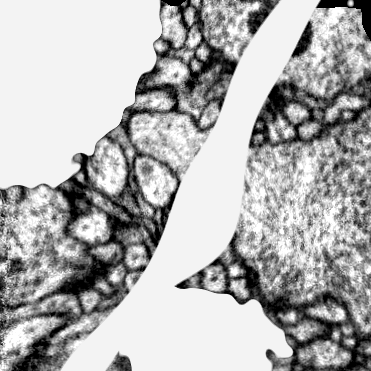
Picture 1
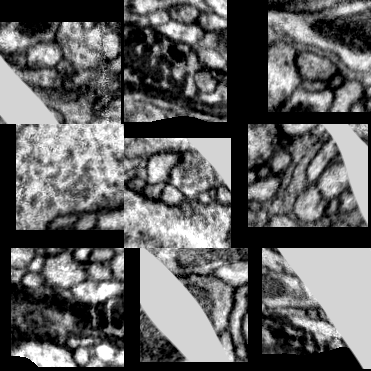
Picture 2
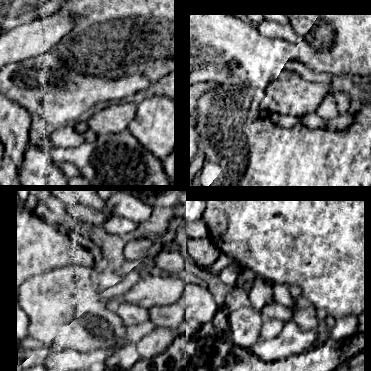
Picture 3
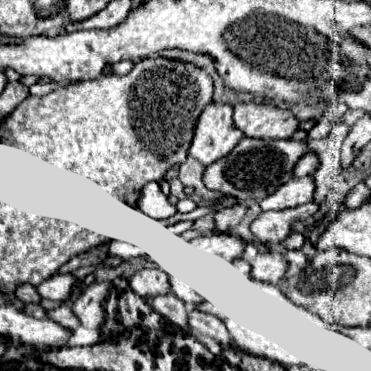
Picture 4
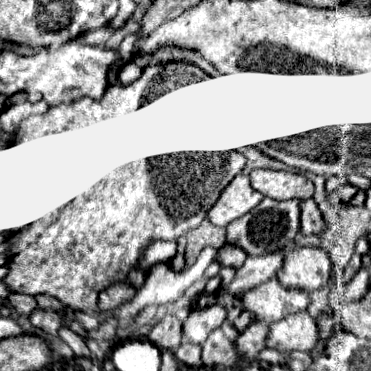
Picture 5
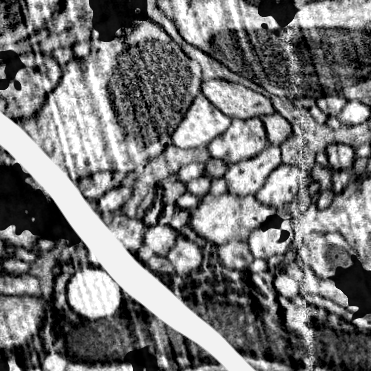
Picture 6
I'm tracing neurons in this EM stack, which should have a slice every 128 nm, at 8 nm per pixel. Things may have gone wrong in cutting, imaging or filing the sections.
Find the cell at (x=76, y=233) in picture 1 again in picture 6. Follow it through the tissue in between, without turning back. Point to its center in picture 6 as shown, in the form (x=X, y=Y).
(x=280, y=188)

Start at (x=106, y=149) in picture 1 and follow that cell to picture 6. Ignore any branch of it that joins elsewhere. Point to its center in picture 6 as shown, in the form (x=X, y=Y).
(x=204, y=122)

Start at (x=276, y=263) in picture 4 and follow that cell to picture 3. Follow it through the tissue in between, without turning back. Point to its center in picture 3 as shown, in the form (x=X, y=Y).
(x=131, y=315)

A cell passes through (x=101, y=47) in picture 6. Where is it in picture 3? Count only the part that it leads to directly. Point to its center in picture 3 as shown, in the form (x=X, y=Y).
(x=300, y=207)

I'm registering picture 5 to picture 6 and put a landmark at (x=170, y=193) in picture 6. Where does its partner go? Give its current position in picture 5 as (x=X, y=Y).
(x=198, y=271)

